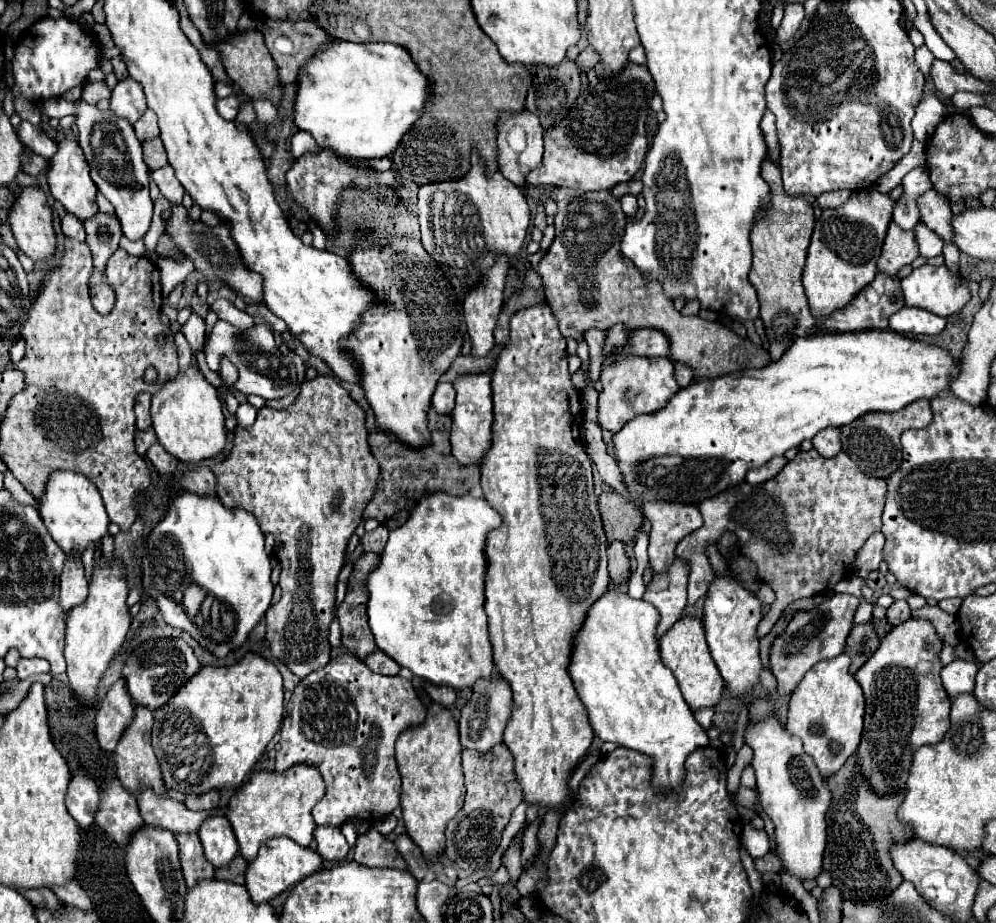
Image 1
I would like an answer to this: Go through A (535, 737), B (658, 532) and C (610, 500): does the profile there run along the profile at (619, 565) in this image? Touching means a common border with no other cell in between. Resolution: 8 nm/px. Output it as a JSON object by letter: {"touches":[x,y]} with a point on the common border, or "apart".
{"A":{"touches":[607,566]},"B":"apart","C":{"touches":[617,540]}}

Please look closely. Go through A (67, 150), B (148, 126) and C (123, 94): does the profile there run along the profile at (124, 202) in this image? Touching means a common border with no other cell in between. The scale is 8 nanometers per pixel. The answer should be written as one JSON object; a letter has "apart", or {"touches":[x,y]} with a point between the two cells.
{"A":{"touches":[87,163]},"B":{"touches":[136,136]},"C":{"touches":[121,117]}}

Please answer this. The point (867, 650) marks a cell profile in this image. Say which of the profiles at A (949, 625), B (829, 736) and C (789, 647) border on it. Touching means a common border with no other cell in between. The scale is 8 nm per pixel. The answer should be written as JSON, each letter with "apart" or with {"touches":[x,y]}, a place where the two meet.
{"A":"apart","B":{"touches":[850,662]},"C":{"touches":[846,638]}}

